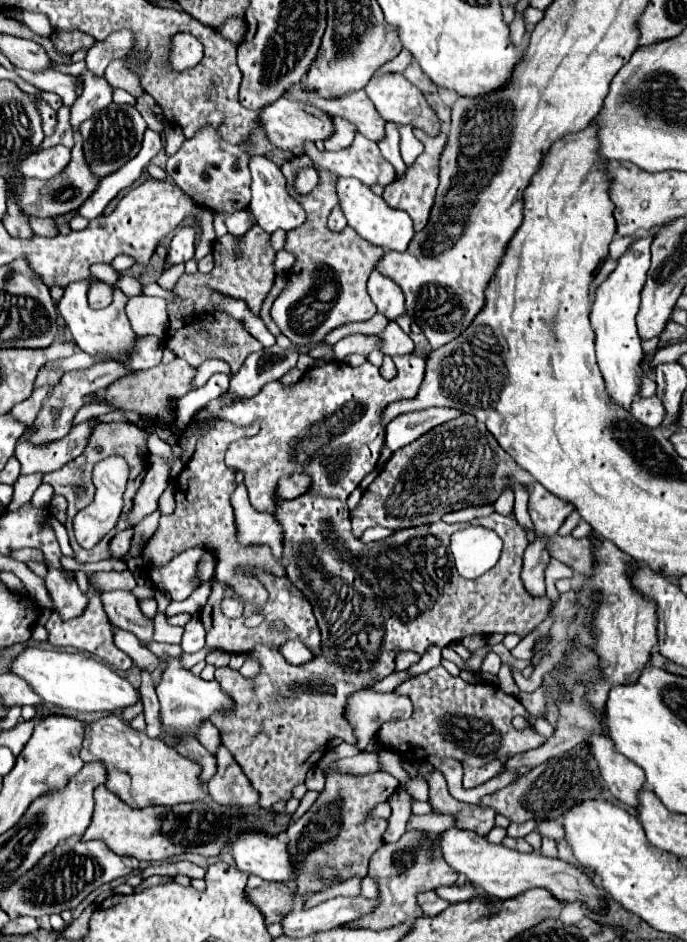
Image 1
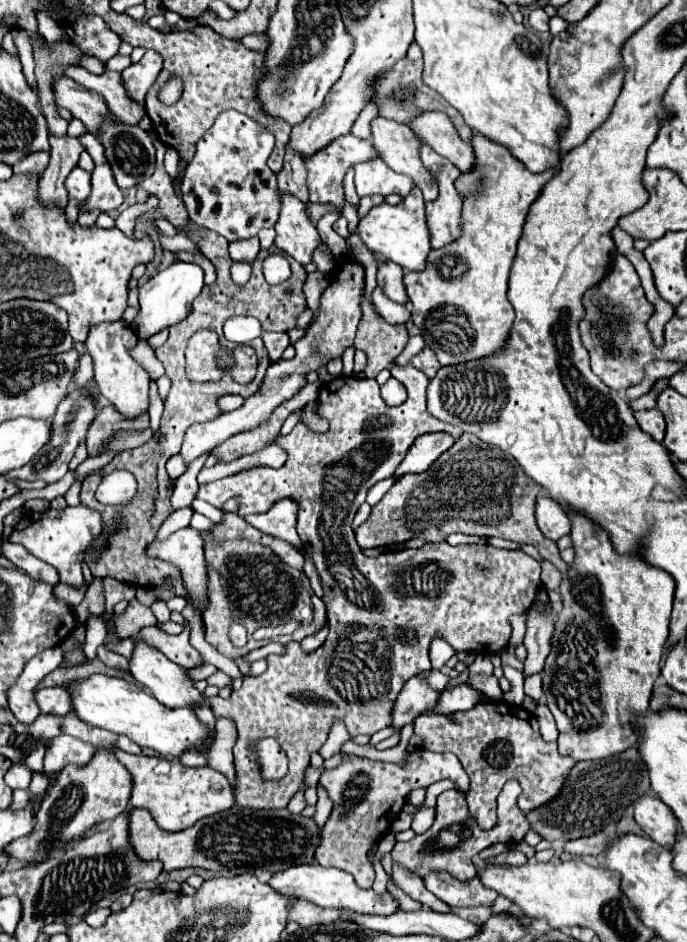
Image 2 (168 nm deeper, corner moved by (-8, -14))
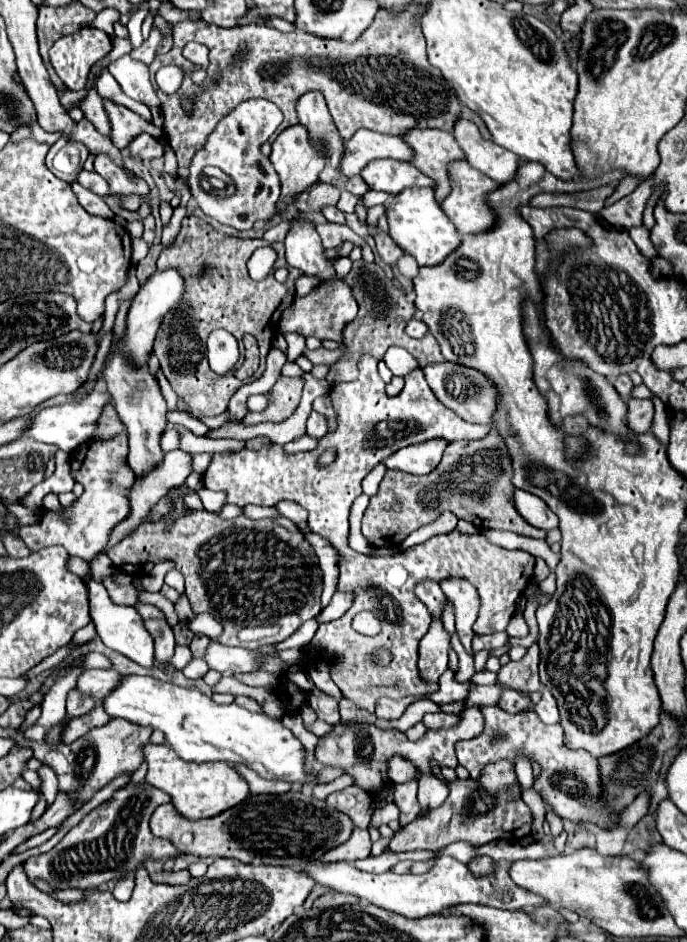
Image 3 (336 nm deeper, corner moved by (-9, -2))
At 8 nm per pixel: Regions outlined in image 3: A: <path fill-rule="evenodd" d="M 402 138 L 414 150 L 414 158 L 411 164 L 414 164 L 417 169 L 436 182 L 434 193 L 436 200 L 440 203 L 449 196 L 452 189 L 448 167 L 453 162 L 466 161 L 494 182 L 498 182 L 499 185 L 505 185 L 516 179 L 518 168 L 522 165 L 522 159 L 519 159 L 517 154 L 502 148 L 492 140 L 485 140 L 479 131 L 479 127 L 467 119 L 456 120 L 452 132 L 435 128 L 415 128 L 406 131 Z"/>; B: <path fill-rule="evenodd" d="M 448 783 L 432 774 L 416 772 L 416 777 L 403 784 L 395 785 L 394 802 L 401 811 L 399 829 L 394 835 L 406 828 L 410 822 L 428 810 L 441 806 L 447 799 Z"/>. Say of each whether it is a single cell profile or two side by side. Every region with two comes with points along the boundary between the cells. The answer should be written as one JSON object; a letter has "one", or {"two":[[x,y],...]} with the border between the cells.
{"A":{"two":[[452,132],[459,146],[466,160]]},"B":{"two":[[422,773],[417,782],[417,801],[420,805],[420,814]]}}

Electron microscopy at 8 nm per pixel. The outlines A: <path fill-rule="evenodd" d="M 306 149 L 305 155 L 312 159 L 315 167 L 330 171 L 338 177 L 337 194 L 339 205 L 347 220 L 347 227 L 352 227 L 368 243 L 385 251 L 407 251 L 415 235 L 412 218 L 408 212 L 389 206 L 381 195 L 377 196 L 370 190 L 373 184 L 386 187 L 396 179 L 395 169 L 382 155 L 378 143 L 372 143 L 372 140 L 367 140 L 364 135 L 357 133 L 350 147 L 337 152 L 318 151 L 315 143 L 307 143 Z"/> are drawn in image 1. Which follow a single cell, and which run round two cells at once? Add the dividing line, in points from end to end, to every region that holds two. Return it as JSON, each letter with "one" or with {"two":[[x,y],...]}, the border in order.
{"A":{"two":[[338,177],[355,177],[369,187]]}}

